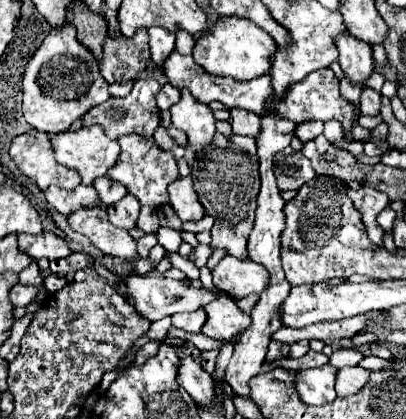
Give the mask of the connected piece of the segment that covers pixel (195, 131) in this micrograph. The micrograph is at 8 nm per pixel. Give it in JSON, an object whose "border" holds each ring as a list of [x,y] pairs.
{"border":[[[187,90],[181,92],[181,100],[171,108],[173,126],[183,130],[189,138],[189,146],[197,156],[205,154],[205,148],[213,144],[215,116],[207,104],[197,102]]]}

